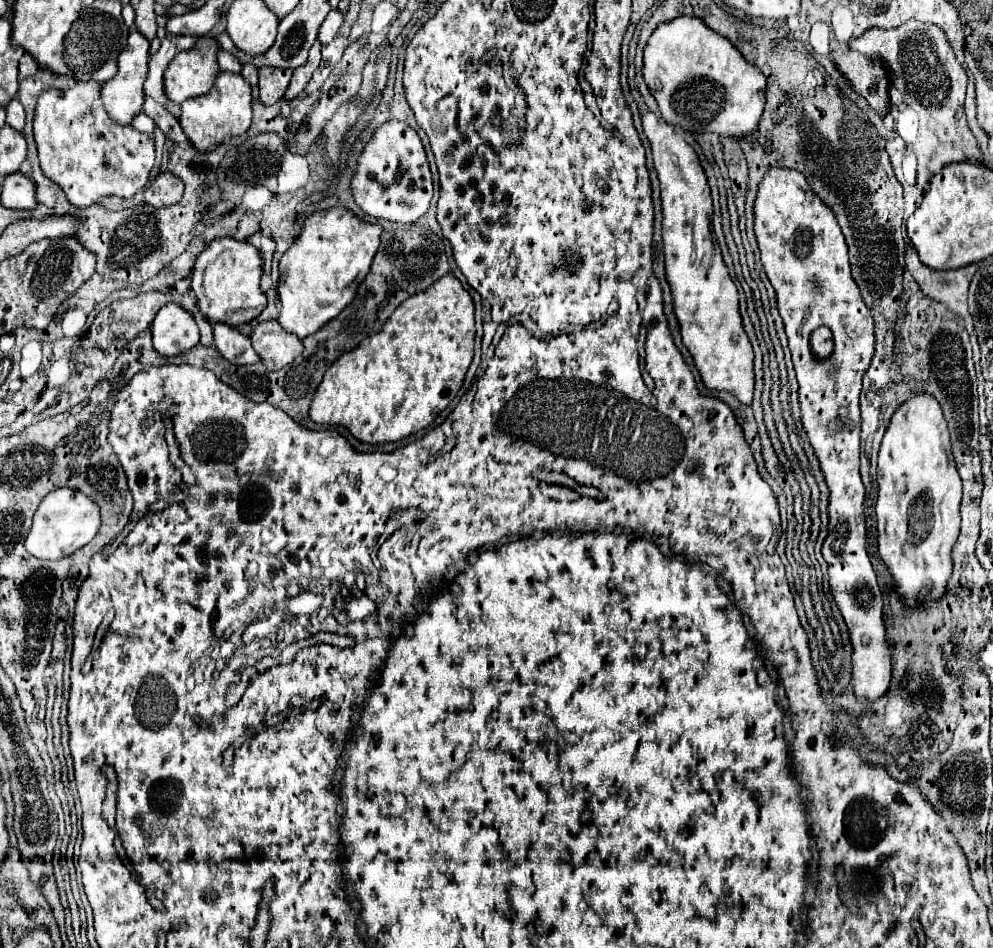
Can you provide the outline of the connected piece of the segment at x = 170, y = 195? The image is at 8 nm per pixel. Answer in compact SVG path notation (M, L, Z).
M159 172L159 176L145 188L145 202L151 206L171 206L183 196L183 180L171 172Z

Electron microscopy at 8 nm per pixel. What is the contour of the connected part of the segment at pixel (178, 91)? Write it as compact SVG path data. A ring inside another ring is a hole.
M201 36L195 46L183 50L179 56L171 60L163 74L165 94L173 104L181 104L187 98L203 96L211 90L219 66L217 66L217 50L213 36Z

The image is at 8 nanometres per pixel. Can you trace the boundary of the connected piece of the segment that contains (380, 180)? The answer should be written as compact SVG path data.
M387 120L375 128L371 140L363 144L359 154L351 176L351 192L355 204L375 218L413 224L427 212L433 196L431 172L421 138L407 122Z

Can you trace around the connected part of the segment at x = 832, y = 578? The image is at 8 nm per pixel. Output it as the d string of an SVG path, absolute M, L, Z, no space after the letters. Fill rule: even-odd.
M771 168L759 182L757 198L755 198L755 222L753 222L755 238L761 250L761 262L771 286L777 292L777 308L785 324L785 334L789 340L789 350L793 358L793 368L799 382L799 408L801 422L807 432L809 444L819 460L821 472L825 476L829 488L829 534L823 542L823 558L829 570L829 588L841 610L841 616L849 628L849 638L853 646L851 656L851 686L857 698L873 702L881 698L889 690L891 682L891 654L885 640L883 626L883 596L875 578L875 570L867 556L865 548L865 486L859 474L859 434L861 434L861 418L859 418L859 392L861 392L861 376L869 368L873 346L875 346L875 330L873 316L869 306L865 304L853 276L851 264L847 256L847 244L839 224L835 222L833 212L821 202L821 198L811 190L805 176L791 168ZM821 326L831 328L835 336L835 350L831 360L817 362L809 350L809 334Z

